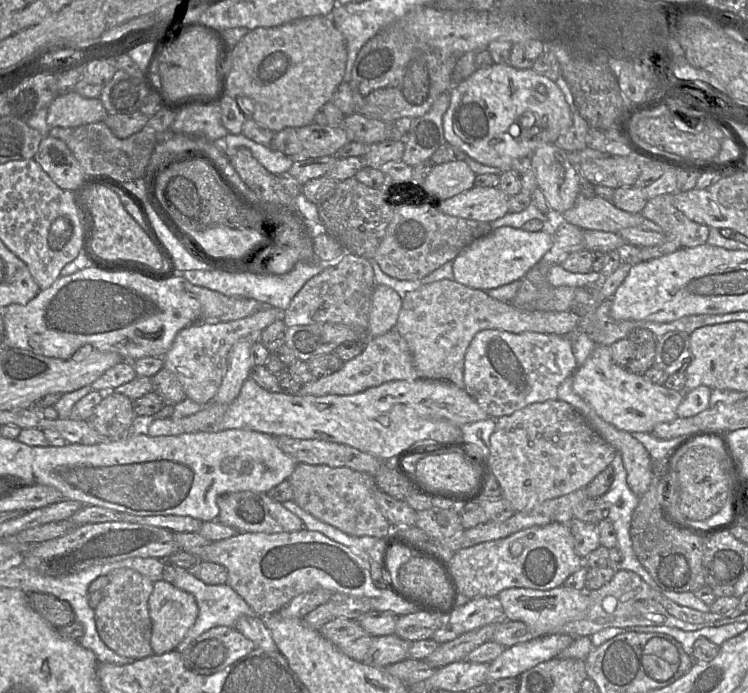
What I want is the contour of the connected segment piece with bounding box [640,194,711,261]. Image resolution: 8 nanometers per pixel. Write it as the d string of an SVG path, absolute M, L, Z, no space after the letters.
M662 194L649 199L642 216L658 224L664 231L663 243L641 248L643 261L671 254L681 248L706 244L710 227L690 220L673 205L673 194Z

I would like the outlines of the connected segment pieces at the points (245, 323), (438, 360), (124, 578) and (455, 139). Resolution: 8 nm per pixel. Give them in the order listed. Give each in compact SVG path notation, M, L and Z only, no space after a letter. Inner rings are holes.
M263 306L254 314L235 321L193 323L176 335L172 346L162 357L163 367L177 377L187 398L205 406L213 401L221 385L233 345L241 339L259 341L261 331L275 320L283 319L284 311Z
M443 279L408 292L402 299L402 307L393 329L396 329L408 343L418 378L443 379L465 389L463 380L465 354L478 332L499 329L511 333L536 332L568 336L578 327L579 316L574 311L522 310L509 302L501 302L490 297L483 290L464 286L454 279Z
M130 568L110 572L104 595L95 608L97 633L103 643L120 656L136 660L154 655L151 648L152 622L148 601L153 591L153 582Z
M493 64L486 68L477 69L472 75L470 75L465 80L461 81L458 84L455 84L450 91L450 105L447 109L446 113L443 116L443 131L445 141L448 143L458 147L462 151L464 151L467 155L475 159L477 162L487 165L494 166L502 171L509 171L510 166L513 160L522 157L531 157L534 151L540 146L547 143L555 143L558 137L567 132L567 130L572 125L572 114L569 108L568 103L565 100L564 93L556 84L556 82L552 81L548 77L536 72L534 69L517 69L511 66L510 64ZM538 84L545 85L547 89L546 99L544 101L538 101L533 96L533 89Z

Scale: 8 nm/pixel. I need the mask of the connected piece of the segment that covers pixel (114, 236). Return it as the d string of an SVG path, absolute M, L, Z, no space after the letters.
M98 185L86 193L86 198L94 219L94 236L91 247L98 257L107 261L139 263L159 271L166 269L167 265L162 254L149 235L128 214L123 201L114 191Z

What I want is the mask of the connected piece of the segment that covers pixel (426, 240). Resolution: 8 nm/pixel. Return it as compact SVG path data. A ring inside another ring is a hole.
M415 191L411 197L408 195L408 199L402 198L402 203L398 202L398 205L394 206L394 215L374 256L383 272L399 280L420 280L424 278L443 264L455 259L473 241L493 230L489 222L447 215L439 207L431 206L427 198L414 200L417 197L419 196L416 196Z

